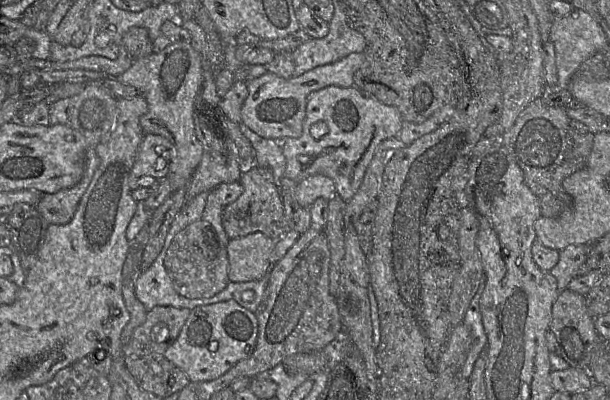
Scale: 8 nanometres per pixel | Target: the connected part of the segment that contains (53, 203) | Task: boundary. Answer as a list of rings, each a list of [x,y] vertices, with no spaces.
[[[89,147],[86,151],[84,173],[81,180],[71,188],[62,189],[53,194],[43,193],[41,195],[36,209],[49,225],[63,225],[72,220],[99,162],[95,147]]]

